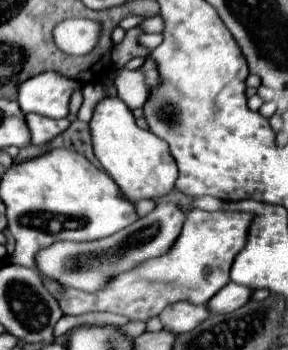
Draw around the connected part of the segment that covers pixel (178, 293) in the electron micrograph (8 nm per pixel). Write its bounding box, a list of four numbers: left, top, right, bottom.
[58,208,254,322]

